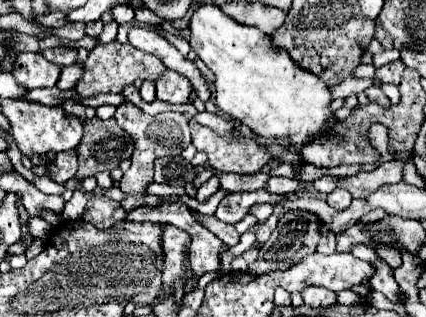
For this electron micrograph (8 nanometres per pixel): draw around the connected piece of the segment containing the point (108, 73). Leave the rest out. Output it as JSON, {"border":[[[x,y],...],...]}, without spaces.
{"border":[[[114,40],[110,44],[98,44],[90,50],[88,60],[84,62],[84,74],[76,84],[76,92],[80,98],[90,98],[104,92],[120,94],[124,86],[134,84],[134,80],[140,78],[140,80],[156,82],[164,72],[166,72],[166,66],[154,54],[138,50],[132,44],[120,44],[118,40]]]}

